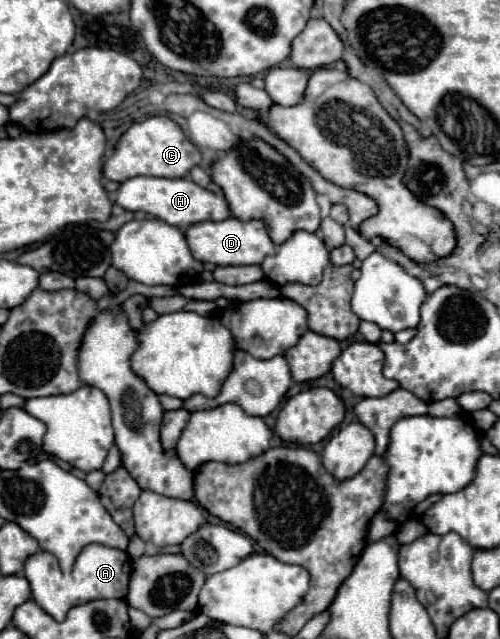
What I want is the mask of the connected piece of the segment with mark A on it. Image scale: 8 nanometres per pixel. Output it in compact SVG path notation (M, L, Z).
M90 543L82 549L82 553L76 557L74 563L74 571L82 571L82 577L74 577L74 583L68 583L68 579L62 575L58 561L52 553L48 551L38 551L34 553L34 557L30 557L30 561L26 561L26 569L24 569L24 577L30 581L30 589L32 589L32 599L46 611L50 613L50 617L54 617L56 621L62 621L68 613L70 607L74 605L82 605L86 601L94 601L94 599L124 599L128 593L128 581L130 581L130 557L126 551L122 549L114 549L108 545L98 545L98 543Z

